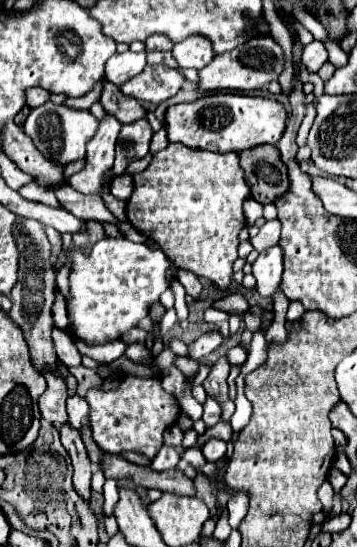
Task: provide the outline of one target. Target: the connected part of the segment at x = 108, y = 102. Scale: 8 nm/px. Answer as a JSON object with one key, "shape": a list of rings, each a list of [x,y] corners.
{"shape":[[[109,80],[103,82],[103,92],[101,92],[101,104],[105,108],[105,112],[117,116],[117,120],[121,120],[123,124],[129,124],[133,120],[139,120],[145,116],[145,108],[135,100],[125,96],[119,86],[111,84]]]}

